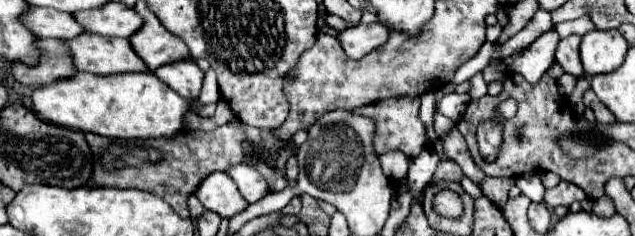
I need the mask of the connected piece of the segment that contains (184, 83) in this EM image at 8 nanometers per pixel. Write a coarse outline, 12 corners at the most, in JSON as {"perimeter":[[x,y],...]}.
{"perimeter":[[175,60],[155,70],[179,96],[195,100],[203,72],[193,60]]}

